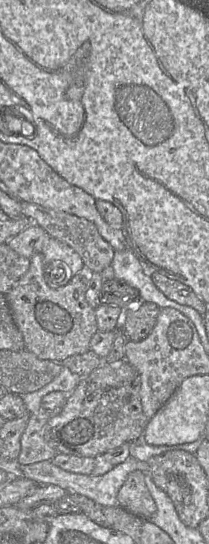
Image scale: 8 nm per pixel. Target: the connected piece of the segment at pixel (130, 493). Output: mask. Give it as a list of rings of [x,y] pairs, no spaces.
[[[142,471],[131,472],[117,493],[117,501],[119,507],[133,515],[151,519],[157,506],[144,482],[144,475]]]

